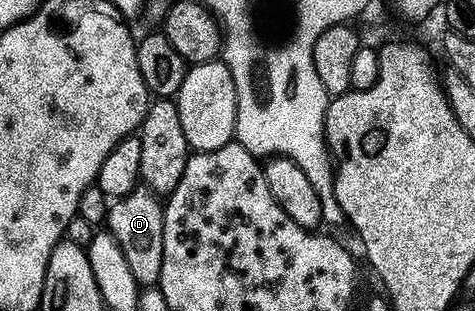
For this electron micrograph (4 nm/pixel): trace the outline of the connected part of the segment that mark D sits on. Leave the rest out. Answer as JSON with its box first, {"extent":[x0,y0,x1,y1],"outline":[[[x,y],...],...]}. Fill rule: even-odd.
{"extent":[107,184,165,287],"outline":[[[143,184],[123,198],[110,205],[107,219],[107,233],[123,248],[123,256],[135,276],[138,287],[156,287],[161,280],[163,268],[163,216],[165,208],[162,199]]]}

